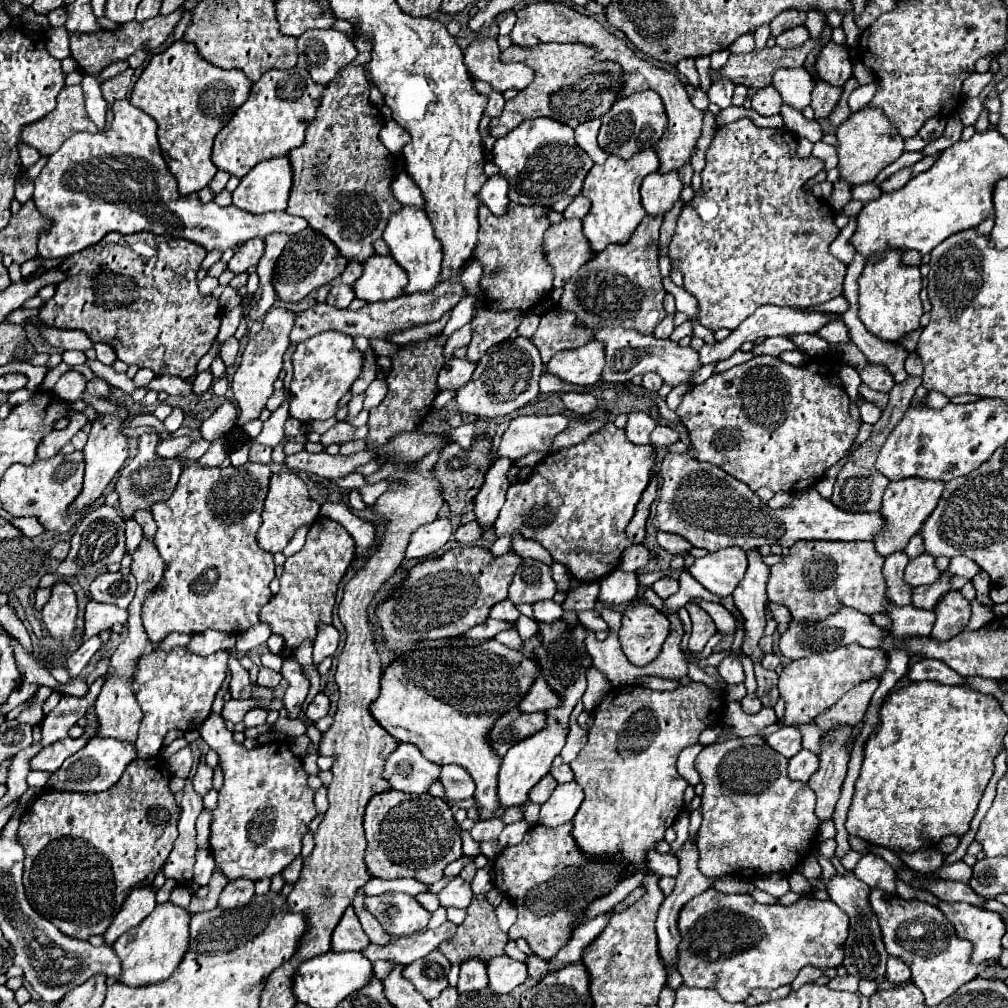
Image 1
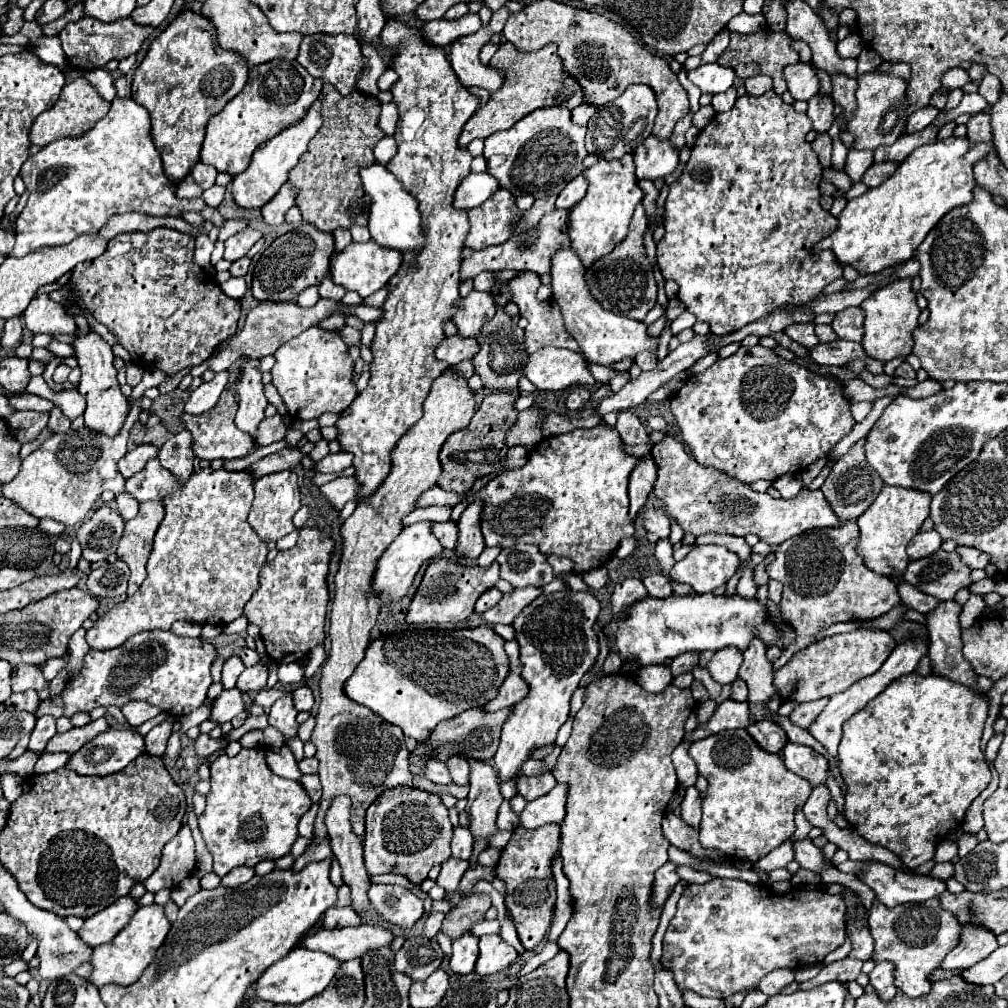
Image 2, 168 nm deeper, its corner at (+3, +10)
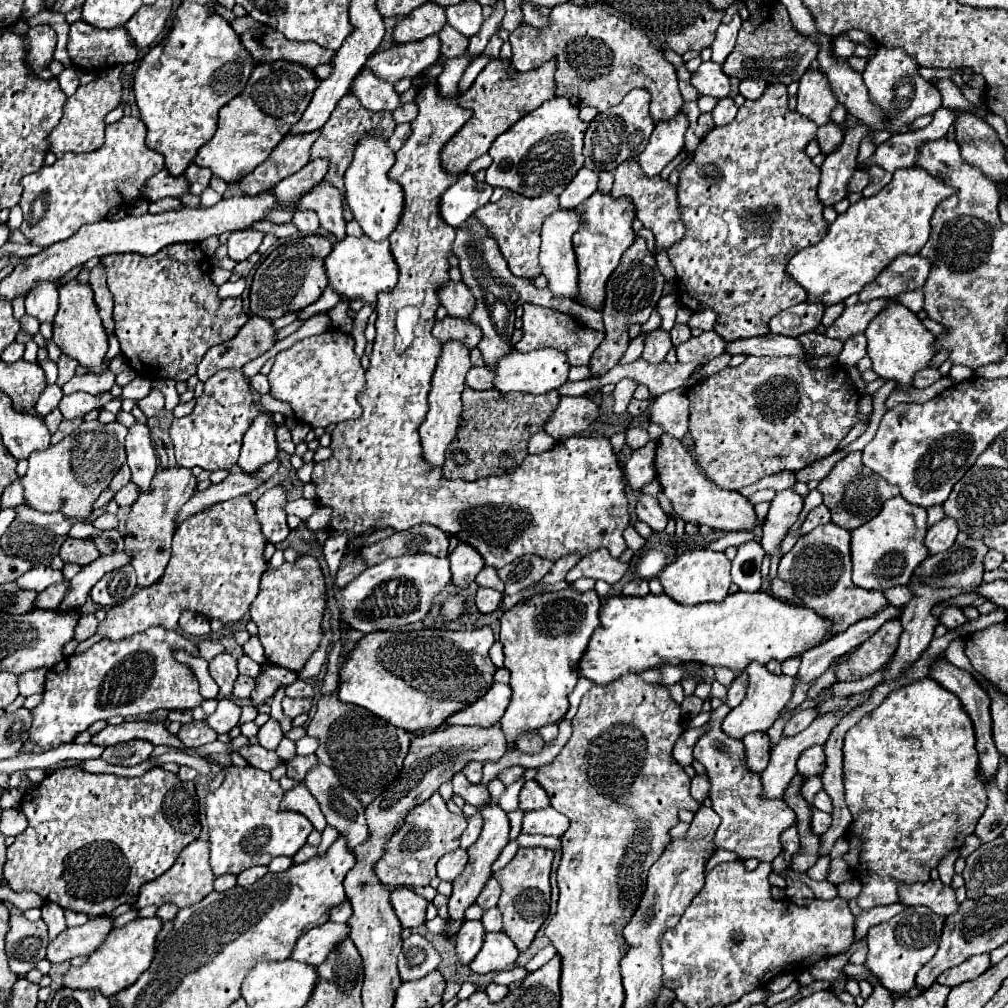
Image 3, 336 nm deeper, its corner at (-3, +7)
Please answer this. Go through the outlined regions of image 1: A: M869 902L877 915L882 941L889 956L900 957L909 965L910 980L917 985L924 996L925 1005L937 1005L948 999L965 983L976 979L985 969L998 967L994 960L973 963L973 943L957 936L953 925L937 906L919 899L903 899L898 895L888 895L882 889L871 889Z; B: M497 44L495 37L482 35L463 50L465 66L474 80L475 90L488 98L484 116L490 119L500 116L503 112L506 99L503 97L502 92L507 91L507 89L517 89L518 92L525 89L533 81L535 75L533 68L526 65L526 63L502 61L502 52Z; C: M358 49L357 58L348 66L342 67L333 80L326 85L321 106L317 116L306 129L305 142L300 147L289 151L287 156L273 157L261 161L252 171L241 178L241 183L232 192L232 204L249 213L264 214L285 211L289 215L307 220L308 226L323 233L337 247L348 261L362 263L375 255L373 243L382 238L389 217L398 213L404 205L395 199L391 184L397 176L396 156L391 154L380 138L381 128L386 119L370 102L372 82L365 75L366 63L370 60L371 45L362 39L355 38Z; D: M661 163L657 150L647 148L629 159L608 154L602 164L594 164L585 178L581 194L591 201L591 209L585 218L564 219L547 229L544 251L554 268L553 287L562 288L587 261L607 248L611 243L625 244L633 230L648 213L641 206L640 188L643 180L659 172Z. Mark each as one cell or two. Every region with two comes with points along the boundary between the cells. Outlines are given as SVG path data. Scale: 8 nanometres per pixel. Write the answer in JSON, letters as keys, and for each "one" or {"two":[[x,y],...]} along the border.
{"A":"one","B":{"two":[[474,80],[478,79],[488,83],[501,92]]},"C":{"two":[[287,156],[292,172],[287,206]]},"D":{"two":[[582,220],[583,232],[594,253]]}}

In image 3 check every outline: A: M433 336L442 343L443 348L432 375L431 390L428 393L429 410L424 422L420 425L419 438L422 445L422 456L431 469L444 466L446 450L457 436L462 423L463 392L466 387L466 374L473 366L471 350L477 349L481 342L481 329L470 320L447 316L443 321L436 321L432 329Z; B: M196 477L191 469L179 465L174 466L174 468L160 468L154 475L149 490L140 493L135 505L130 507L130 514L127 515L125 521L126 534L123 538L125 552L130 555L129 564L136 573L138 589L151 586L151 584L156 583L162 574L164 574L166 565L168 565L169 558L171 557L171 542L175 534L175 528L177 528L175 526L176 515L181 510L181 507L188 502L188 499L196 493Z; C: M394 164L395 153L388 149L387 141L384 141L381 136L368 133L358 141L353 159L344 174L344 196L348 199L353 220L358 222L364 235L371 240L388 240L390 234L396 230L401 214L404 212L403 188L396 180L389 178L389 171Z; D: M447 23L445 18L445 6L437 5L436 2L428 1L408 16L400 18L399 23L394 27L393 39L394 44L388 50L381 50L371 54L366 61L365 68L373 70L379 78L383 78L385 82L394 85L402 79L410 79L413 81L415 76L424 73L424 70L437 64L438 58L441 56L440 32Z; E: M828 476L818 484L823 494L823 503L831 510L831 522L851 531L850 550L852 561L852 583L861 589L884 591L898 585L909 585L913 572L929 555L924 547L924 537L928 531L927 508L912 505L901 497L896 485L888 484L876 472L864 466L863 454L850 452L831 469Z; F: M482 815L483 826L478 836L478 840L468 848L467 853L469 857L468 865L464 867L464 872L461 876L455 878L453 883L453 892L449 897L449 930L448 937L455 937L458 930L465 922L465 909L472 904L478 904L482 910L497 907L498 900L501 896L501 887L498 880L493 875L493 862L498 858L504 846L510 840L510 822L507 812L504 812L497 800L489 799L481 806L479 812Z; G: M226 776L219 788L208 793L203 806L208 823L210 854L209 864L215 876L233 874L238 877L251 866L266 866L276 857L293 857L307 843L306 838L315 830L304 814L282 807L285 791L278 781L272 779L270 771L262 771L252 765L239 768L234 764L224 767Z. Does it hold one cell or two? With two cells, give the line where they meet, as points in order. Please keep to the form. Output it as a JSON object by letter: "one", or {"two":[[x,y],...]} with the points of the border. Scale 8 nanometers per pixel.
{"A":{"two":[[443,345],[446,341],[457,340],[463,343],[470,351]]},"B":"one","C":"one","D":{"two":[[436,33],[431,33],[422,39],[414,41],[395,43]]},"E":{"two":[[899,495],[889,498],[874,517],[851,531]]},"F":{"two":[[492,874],[479,892],[475,903]]},"G":"one"}

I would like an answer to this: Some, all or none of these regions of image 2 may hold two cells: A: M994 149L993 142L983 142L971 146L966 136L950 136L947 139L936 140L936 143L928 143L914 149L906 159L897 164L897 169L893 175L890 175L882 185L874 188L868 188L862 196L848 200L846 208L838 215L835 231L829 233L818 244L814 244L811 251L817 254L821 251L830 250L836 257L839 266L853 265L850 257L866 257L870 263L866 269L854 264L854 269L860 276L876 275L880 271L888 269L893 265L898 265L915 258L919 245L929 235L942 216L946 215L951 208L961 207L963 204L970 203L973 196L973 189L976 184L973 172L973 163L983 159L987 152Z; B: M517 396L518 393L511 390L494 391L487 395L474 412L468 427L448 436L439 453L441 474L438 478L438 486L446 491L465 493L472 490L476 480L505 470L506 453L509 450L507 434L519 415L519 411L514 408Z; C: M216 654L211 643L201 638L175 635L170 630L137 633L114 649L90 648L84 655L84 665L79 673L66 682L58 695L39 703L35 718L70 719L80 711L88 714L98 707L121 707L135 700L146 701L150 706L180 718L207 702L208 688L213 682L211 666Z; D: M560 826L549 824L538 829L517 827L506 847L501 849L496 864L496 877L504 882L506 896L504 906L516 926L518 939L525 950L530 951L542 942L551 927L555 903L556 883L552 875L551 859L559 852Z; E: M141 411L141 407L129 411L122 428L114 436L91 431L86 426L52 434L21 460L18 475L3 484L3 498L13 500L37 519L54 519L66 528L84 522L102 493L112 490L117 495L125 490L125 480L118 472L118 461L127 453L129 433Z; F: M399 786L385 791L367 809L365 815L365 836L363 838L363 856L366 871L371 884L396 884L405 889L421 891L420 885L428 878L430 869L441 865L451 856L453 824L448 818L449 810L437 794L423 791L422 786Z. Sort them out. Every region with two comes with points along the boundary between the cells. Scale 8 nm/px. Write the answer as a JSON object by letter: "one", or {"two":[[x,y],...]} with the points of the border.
{"A":"one","B":"one","C":"one","D":"one","E":"one","F":{"two":[[369,875],[394,872],[412,882],[420,883]]}}

